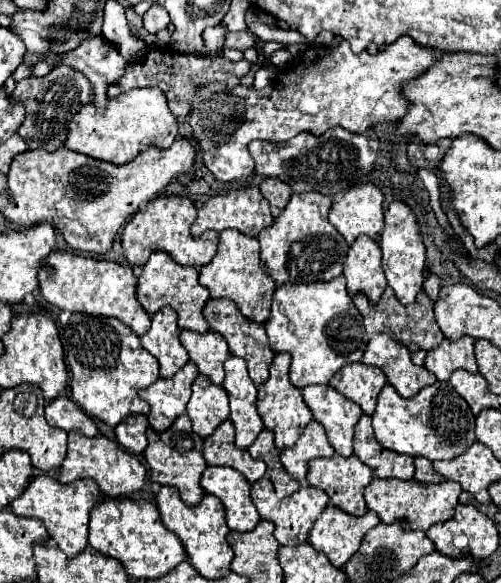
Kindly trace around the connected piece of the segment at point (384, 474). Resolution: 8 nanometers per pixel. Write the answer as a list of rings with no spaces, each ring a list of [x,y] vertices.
[[[361,416],[355,426],[355,438],[353,438],[353,454],[365,462],[377,478],[399,478],[399,480],[411,480],[415,474],[413,458],[405,454],[397,454],[393,450],[381,448],[381,444],[373,436],[371,418]]]

